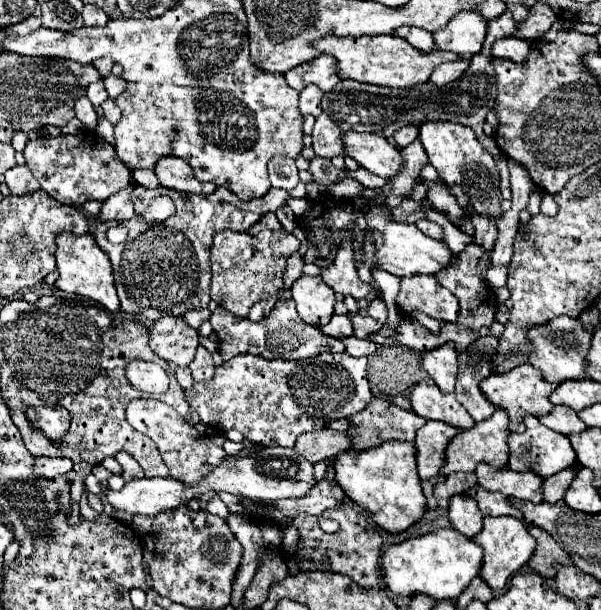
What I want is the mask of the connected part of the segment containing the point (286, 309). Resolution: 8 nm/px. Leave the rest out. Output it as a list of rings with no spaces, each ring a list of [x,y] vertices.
[[[278,299],[276,307],[268,317],[254,323],[250,319],[242,319],[222,307],[216,307],[210,315],[210,323],[214,327],[214,333],[218,335],[218,353],[224,361],[236,357],[236,355],[260,355],[266,359],[308,359],[320,353],[342,353],[344,343],[340,339],[324,335],[318,327],[312,327],[304,323],[296,311],[296,305],[292,301]]]

